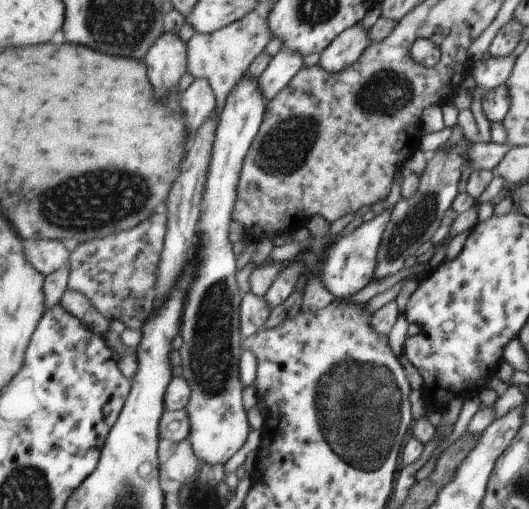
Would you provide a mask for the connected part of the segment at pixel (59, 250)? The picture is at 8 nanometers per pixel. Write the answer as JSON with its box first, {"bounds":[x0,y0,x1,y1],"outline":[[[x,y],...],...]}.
{"bounds":[25,240,72,276],"outline":[[[39,240],[27,241],[25,255],[43,275],[48,276],[63,269],[71,261],[72,253],[61,240]]]}

